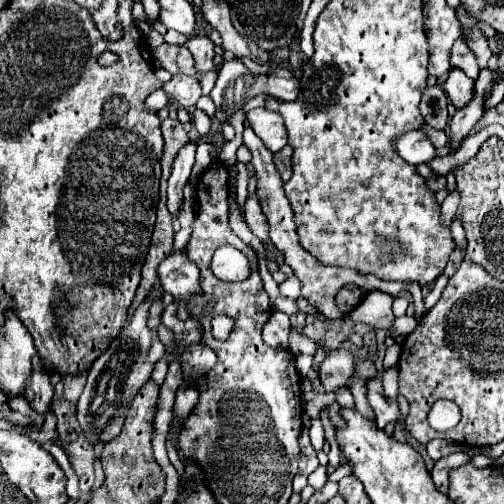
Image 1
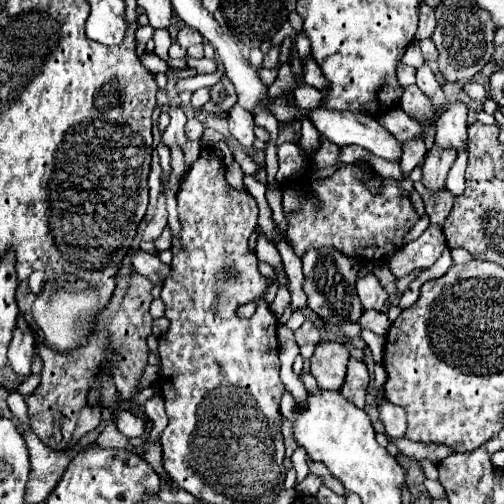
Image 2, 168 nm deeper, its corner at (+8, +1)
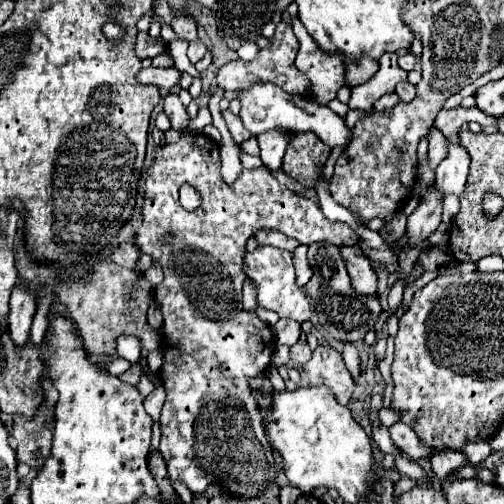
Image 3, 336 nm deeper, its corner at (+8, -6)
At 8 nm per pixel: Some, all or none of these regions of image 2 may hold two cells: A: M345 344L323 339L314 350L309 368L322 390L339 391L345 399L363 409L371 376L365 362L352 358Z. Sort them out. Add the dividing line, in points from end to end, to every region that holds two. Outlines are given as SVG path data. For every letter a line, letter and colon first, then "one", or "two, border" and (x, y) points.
A: two, border (351, 357), (348, 360), (345, 376), (339, 390)

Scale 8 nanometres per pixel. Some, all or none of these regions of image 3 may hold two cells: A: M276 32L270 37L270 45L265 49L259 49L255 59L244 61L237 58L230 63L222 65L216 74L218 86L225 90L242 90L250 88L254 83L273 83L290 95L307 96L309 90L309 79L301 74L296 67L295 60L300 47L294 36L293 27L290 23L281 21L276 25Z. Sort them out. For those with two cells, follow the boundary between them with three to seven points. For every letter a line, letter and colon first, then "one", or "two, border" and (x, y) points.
A: one

